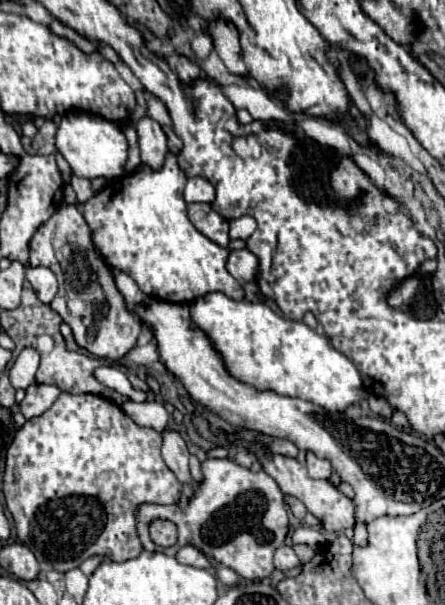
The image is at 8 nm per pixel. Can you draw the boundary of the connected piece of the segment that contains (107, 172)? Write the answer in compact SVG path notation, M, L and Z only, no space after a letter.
M69 112L61 118L61 124L55 134L55 148L65 156L73 174L79 178L119 178L123 176L123 166L127 160L127 140L125 134L105 118L87 114L87 112Z

